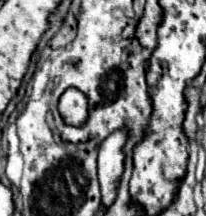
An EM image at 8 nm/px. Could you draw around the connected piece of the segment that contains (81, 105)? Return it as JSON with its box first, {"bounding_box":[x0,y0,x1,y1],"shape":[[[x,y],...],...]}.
{"bounding_box":[60,89,88,125],"shape":[[[68,89],[64,91],[64,95],[60,97],[60,115],[64,117],[66,123],[72,125],[80,125],[86,119],[86,111],[88,111],[88,101],[84,99],[84,93],[76,91],[76,89]]]}

